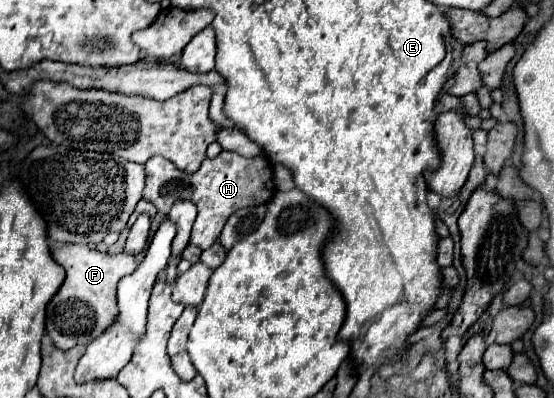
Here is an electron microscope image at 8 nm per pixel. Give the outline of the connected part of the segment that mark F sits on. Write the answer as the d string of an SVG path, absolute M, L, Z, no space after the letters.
M65 244L61 248L53 248L51 256L67 270L67 276L57 294L47 304L45 330L51 336L53 344L61 350L69 350L77 344L89 344L95 338L97 330L105 330L109 324L107 314L117 314L117 284L137 268L136 259L125 256L125 252L111 256L81 244Z

